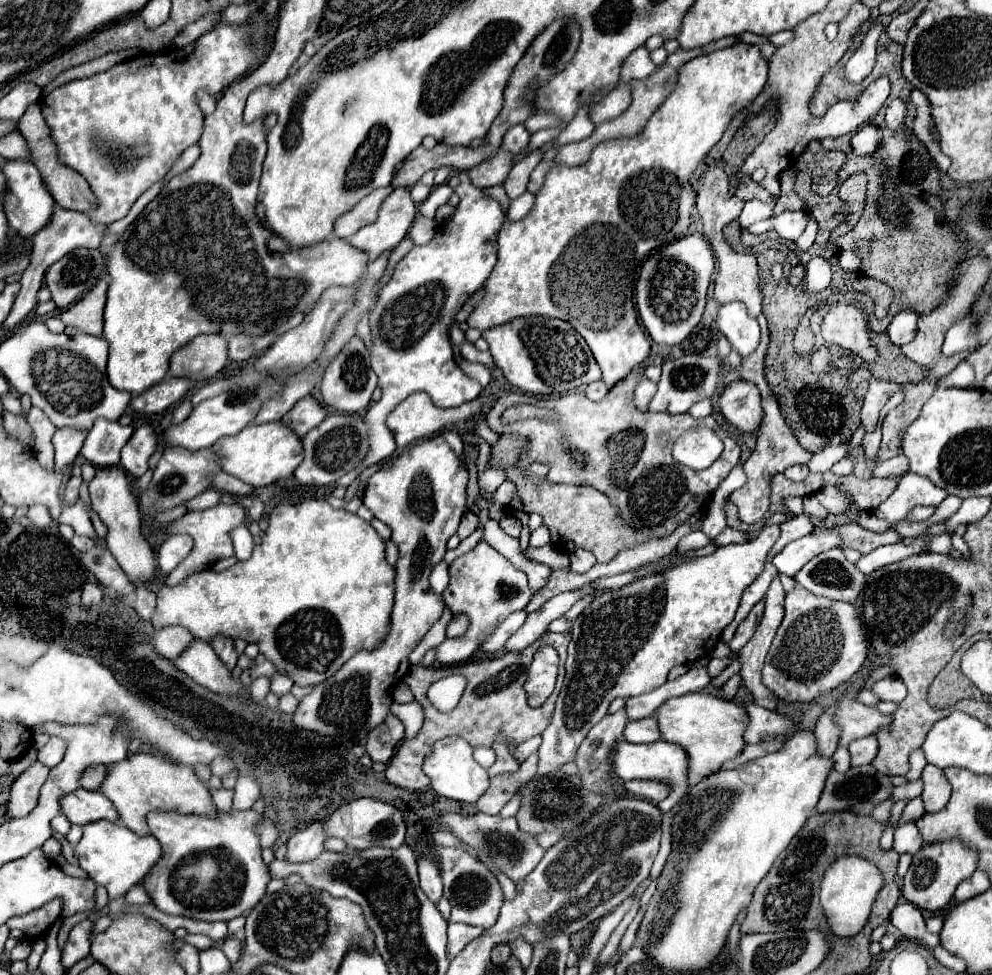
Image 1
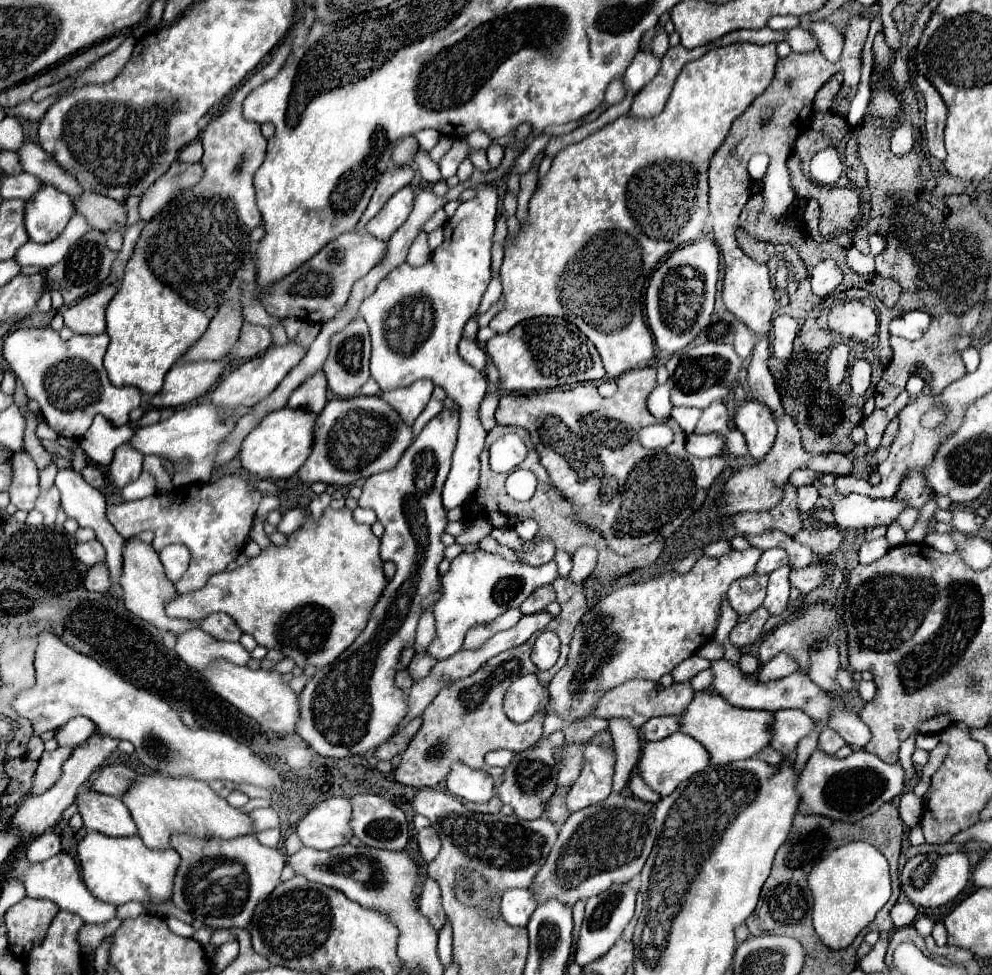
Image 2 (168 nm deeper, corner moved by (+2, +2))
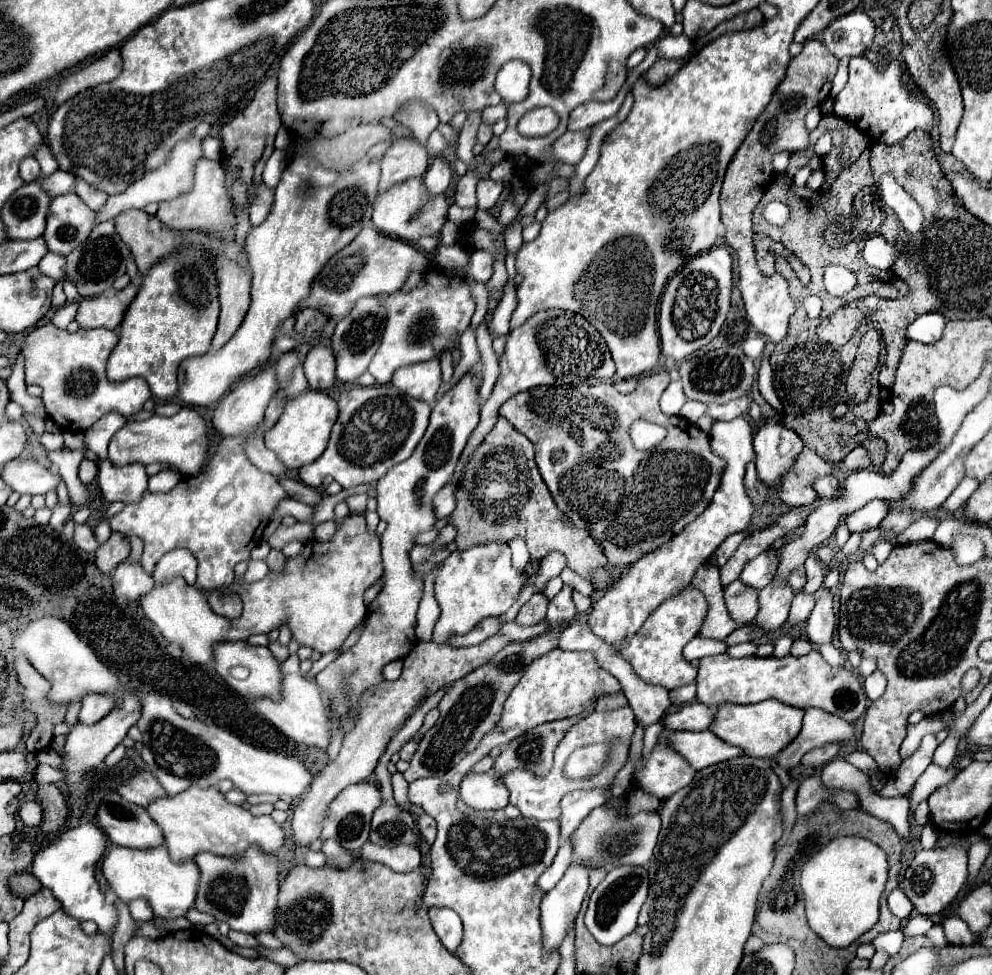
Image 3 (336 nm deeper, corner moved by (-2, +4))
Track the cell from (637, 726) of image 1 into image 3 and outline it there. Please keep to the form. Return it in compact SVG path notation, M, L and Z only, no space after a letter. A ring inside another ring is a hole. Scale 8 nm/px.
M701 702L685 704L681 710L667 714L663 726L667 730L707 730L713 722L713 710Z

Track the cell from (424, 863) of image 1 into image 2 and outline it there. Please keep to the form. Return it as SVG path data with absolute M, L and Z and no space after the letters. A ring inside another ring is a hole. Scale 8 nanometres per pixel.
M425 878L423 884L423 892L421 892L421 900L419 900L419 910L421 914L431 922L431 926L439 932L443 928L443 924L447 922L447 916L443 912L441 906L441 892L439 886L435 884L435 880Z

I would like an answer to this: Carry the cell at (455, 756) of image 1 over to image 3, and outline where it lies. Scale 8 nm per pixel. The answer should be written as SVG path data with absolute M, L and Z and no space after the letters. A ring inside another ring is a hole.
M469 772L461 782L461 800L475 810L497 810L509 804L509 790L491 772Z

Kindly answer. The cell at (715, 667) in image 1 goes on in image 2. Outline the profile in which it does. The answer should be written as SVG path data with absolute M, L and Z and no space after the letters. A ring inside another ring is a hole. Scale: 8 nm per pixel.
M703 670L703 672L699 672L695 678L691 678L691 688L695 690L695 692L703 692L703 690L709 690L709 686L711 686L711 672L709 670Z

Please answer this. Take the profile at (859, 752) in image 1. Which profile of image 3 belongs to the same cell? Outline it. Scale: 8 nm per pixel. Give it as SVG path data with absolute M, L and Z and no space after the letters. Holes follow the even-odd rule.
M811 650L805 656L793 658L731 658L729 654L701 658L697 674L697 700L707 706L717 706L723 702L733 704L757 704L763 700L775 698L783 704L795 708L821 708L829 714L839 714L847 722L857 722L859 716L867 710L867 696L857 678L847 668L829 666L817 650Z

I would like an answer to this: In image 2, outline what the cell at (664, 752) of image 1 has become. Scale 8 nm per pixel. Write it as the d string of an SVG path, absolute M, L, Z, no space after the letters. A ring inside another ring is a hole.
M677 732L677 734L671 734L669 738L659 740L659 742L645 742L645 746L641 748L641 758L639 758L639 764L637 764L637 772L661 796L669 796L683 780L691 778L693 774L701 772L707 766L709 766L709 752L705 750L705 746L691 736L687 736L683 732Z

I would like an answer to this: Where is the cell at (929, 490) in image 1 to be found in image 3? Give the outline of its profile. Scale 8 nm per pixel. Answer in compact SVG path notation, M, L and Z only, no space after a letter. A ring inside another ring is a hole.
M871 500L861 510L849 514L845 518L845 524L849 526L851 532L865 532L871 528L879 528L879 524L887 516L887 512L889 512L887 500Z

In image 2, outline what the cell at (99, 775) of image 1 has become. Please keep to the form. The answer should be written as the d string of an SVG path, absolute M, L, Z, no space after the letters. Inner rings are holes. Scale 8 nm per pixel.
M107 766L101 770L99 778L93 782L93 788L101 794L109 794L109 796L115 796L115 798L121 798L129 786L133 784L133 780L137 778L137 772L127 768L127 766Z

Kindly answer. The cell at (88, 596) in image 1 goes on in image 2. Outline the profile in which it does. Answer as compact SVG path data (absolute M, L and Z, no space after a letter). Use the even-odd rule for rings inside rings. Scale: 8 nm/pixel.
M95 564L89 568L87 578L85 578L85 588L91 592L105 592L109 590L111 582L109 582L109 570L107 564Z

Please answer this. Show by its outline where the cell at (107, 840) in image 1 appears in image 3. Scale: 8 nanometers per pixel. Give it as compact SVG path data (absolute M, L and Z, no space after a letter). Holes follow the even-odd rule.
M111 844L99 864L109 890L125 904L135 898L147 898L159 918L179 918L193 906L199 884L199 868L193 860L173 862L165 846L157 846L155 850L131 850L127 846Z

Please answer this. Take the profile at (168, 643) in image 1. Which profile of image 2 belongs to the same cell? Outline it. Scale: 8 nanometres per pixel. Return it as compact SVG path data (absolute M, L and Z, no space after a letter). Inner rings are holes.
M195 628L177 638L175 652L195 670L205 670L213 660L227 660L237 666L245 666L251 660L251 654L239 642L215 640L207 632Z

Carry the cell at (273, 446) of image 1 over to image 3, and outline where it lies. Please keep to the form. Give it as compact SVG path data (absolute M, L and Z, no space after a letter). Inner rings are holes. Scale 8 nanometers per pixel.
M307 390L285 404L279 422L265 434L265 446L277 454L277 458L283 462L283 466L287 466L287 470L297 470L305 464L311 464L323 454L335 418L337 418L335 398L331 398L327 392Z

